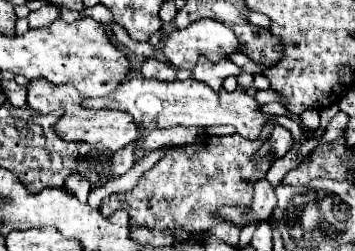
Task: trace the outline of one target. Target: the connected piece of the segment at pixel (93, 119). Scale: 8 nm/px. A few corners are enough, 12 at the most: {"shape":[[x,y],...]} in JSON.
{"shape":[[28,85],[36,113],[64,111],[56,129],[116,153],[142,129],[128,113],[86,109],[74,85]]}

